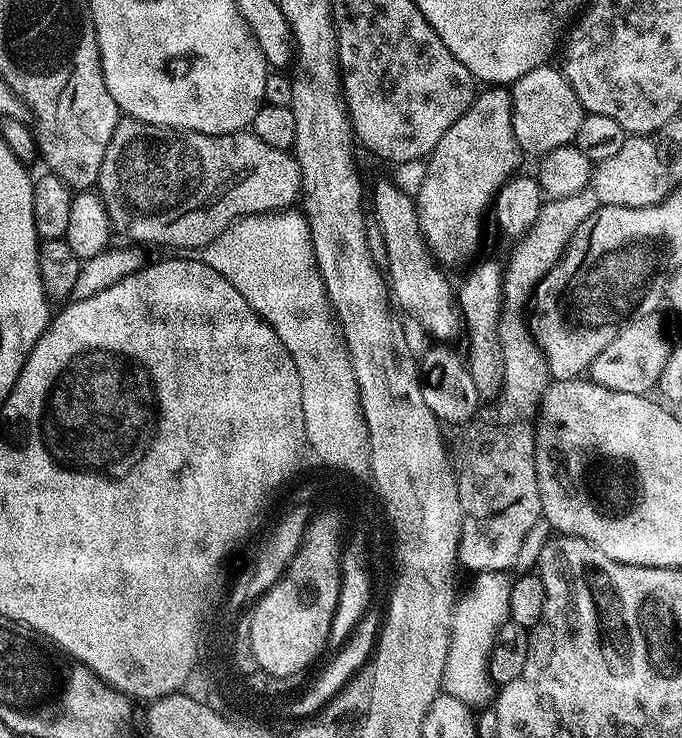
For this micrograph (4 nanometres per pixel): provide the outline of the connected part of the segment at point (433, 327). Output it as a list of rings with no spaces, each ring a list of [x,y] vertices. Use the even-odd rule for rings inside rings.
[[[394,182],[376,184],[372,190],[370,188],[370,212],[371,215],[372,212],[376,215],[373,216],[374,222],[378,230],[382,230],[382,242],[386,242],[386,279],[390,285],[390,295],[399,311],[409,321],[417,320],[430,335],[442,339],[439,341],[451,341],[448,339],[462,328],[458,296],[454,291],[454,284],[452,288],[451,282],[444,277],[443,270],[436,265],[437,257],[430,251],[428,241],[424,239],[415,199],[407,196]]]

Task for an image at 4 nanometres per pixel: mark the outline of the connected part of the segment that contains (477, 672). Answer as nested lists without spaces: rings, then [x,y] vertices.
[[[487,572],[481,573],[475,577],[476,580],[473,582],[472,586],[474,590],[470,591],[468,597],[461,599],[459,604],[456,606],[455,610],[452,614],[452,641],[450,642],[450,646],[448,647],[448,657],[446,658],[446,670],[444,671],[444,682],[442,685],[443,691],[447,693],[449,696],[453,696],[454,698],[458,698],[462,702],[466,702],[470,706],[477,706],[476,704],[484,704],[493,699],[494,696],[494,688],[491,684],[491,681],[488,679],[488,654],[492,649],[492,643],[496,640],[496,632],[500,629],[500,625],[509,623],[510,617],[508,615],[508,603],[510,602],[510,590],[512,589],[512,580],[509,579],[505,573],[502,572]]]

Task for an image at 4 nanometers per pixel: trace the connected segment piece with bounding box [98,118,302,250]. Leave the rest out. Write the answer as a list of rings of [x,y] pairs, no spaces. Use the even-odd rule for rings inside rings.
[[[131,118],[121,119],[120,124],[114,130],[114,134],[110,138],[110,146],[106,146],[106,158],[102,158],[102,170],[98,181],[98,191],[104,199],[104,205],[108,210],[108,217],[112,219],[113,229],[117,233],[125,232],[129,236],[129,241],[141,240],[144,244],[161,244],[164,248],[174,248],[174,250],[184,250],[184,210],[190,206],[198,206],[216,184],[220,184],[224,178],[228,178],[230,174],[238,172],[238,170],[248,170],[256,166],[256,176],[260,174],[262,178],[262,190],[268,190],[268,206],[270,212],[279,212],[288,210],[293,207],[292,204],[301,199],[300,190],[300,167],[296,161],[295,155],[291,151],[283,152],[282,150],[274,150],[274,146],[266,146],[266,142],[262,142],[262,138],[258,138],[251,130],[243,132],[233,132],[230,136],[211,136],[210,134],[198,134],[197,132],[181,132],[178,128],[160,128],[157,124],[147,124],[141,120]]]

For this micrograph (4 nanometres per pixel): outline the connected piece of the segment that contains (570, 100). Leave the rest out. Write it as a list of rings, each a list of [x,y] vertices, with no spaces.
[[[552,67],[530,70],[530,74],[522,74],[522,78],[518,78],[510,88],[514,138],[521,153],[528,155],[529,152],[533,158],[572,144],[578,134],[578,126],[582,126],[586,115],[583,106],[578,102],[578,94],[574,94],[563,71],[559,67]]]

